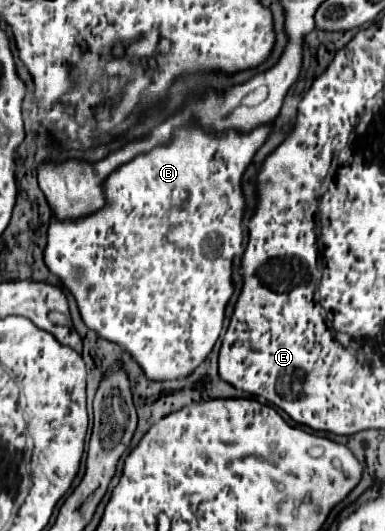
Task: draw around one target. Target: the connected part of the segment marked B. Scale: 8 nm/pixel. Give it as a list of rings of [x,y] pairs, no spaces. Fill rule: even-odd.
[[[189,125],[181,127],[175,131],[175,137],[171,145],[161,145],[155,147],[147,155],[139,155],[133,161],[125,163],[119,167],[115,173],[109,175],[105,181],[105,195],[107,195],[107,205],[97,211],[91,217],[83,217],[79,221],[57,221],[55,217],[51,219],[49,233],[47,233],[47,247],[45,247],[45,265],[49,267],[51,273],[55,273],[63,285],[73,293],[77,299],[81,317],[85,325],[93,331],[97,331],[101,337],[117,343],[123,351],[129,351],[133,359],[143,367],[145,375],[153,381],[167,381],[167,379],[179,379],[189,375],[213,349],[221,329],[223,329],[223,317],[225,317],[225,305],[233,293],[231,285],[231,261],[238,252],[243,252],[242,241],[245,228],[241,228],[246,209],[246,200],[241,187],[241,175],[245,173],[247,165],[251,163],[255,151],[263,145],[271,131],[271,125],[263,125],[253,129],[251,133],[205,133],[203,129]],[[171,209],[177,209],[175,213],[169,213]]]

